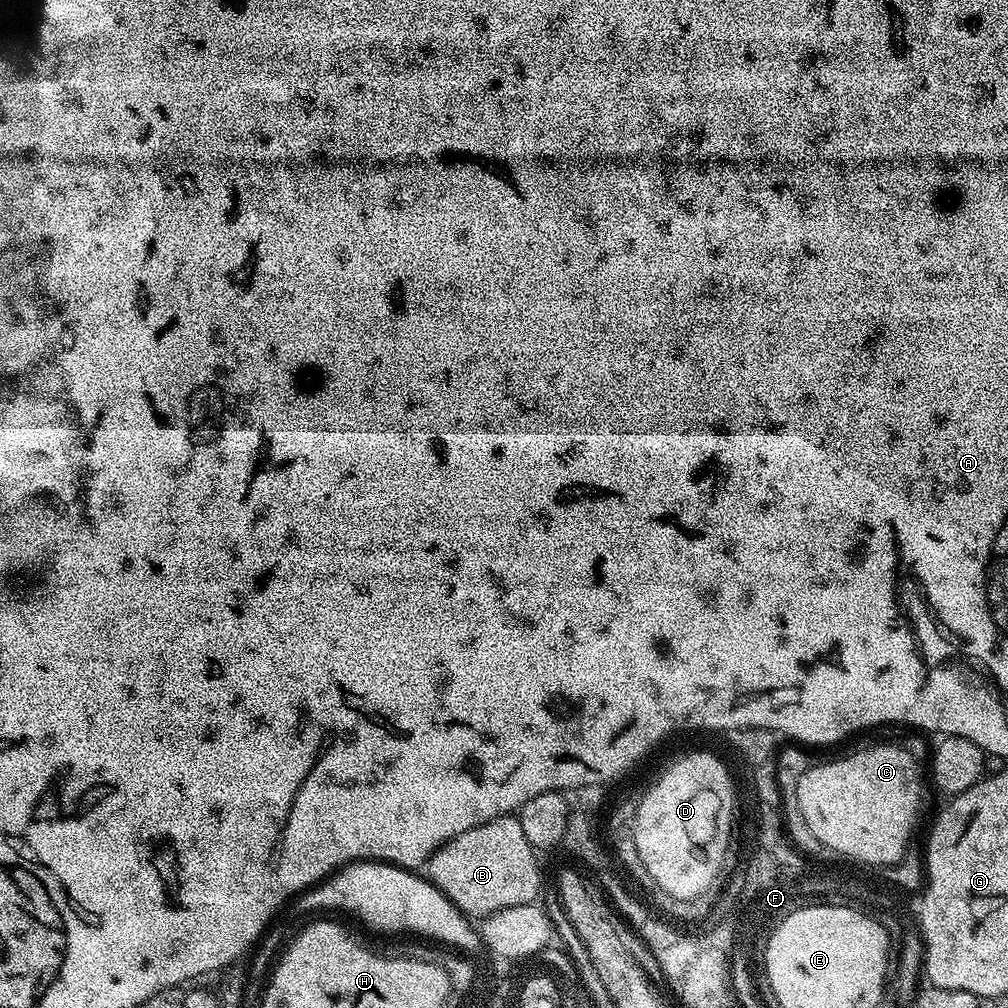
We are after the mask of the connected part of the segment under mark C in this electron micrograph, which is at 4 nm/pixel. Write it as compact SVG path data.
M876 744L829 764L813 763L802 774L796 793L800 813L814 838L822 844L832 844L834 850L849 852L850 858L888 860L897 865L910 848L908 837L920 812L920 768L915 758L896 744Z

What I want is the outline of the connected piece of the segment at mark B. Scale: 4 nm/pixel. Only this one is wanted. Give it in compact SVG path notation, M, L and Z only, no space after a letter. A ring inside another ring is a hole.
M515 815L499 816L484 824L474 826L474 830L466 830L466 834L458 834L450 842L443 844L429 858L426 865L426 876L441 894L468 918L493 916L498 910L506 910L510 906L522 906L533 903L540 892L540 868L536 865L537 849L522 834L522 826Z

